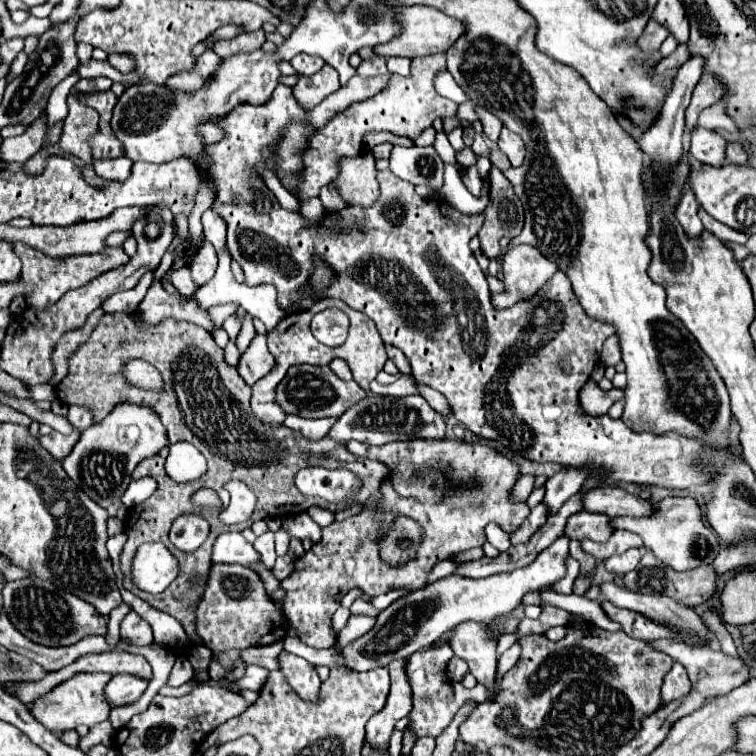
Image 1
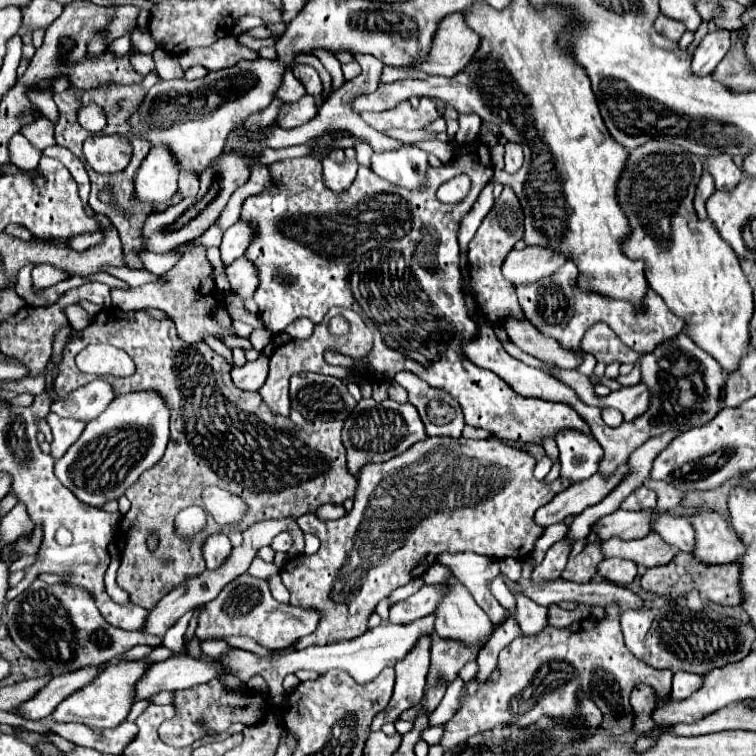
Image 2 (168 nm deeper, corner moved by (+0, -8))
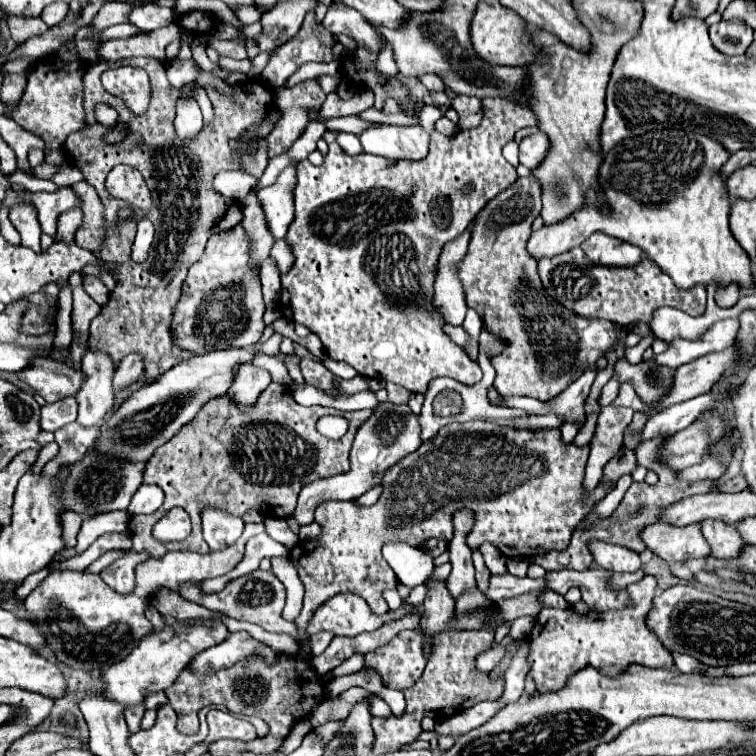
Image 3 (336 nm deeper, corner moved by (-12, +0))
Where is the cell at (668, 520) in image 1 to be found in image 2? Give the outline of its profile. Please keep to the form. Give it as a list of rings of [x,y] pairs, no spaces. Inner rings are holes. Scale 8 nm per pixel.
[[[698,510],[688,520],[694,528],[694,550],[690,554],[704,566],[734,562],[744,552],[736,532],[716,512]]]

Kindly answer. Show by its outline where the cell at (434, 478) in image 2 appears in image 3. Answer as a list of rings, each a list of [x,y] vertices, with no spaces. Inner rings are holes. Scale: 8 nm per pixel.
[[[450,424],[450,426],[444,426],[432,440],[424,442],[416,452],[412,452],[410,456],[406,456],[402,462],[398,462],[396,466],[392,466],[392,468],[384,474],[384,478],[382,478],[384,492],[382,492],[380,500],[378,500],[374,506],[360,506],[360,504],[356,504],[356,502],[342,500],[326,500],[326,502],[322,502],[322,504],[316,508],[316,524],[320,524],[320,528],[322,528],[320,536],[318,536],[316,540],[298,542],[298,546],[292,548],[292,552],[290,552],[290,558],[292,558],[292,562],[294,562],[296,570],[298,570],[298,576],[300,576],[302,584],[304,584],[304,590],[306,590],[306,594],[304,594],[304,608],[302,608],[300,616],[294,620],[296,626],[298,626],[298,632],[300,632],[298,640],[300,640],[300,642],[308,640],[308,636],[304,636],[304,628],[308,626],[308,620],[312,618],[312,612],[316,612],[316,608],[320,608],[320,604],[324,604],[324,600],[328,600],[328,598],[332,598],[334,594],[340,594],[340,592],[354,592],[354,594],[362,596],[362,598],[368,602],[368,606],[372,608],[374,614],[386,614],[386,612],[388,612],[388,604],[386,604],[386,600],[382,598],[382,592],[384,592],[386,588],[396,588],[396,574],[392,572],[392,568],[388,566],[388,562],[382,558],[382,546],[384,546],[386,542],[390,542],[390,540],[396,540],[396,538],[398,538],[398,540],[406,540],[406,542],[410,542],[412,546],[420,546],[420,544],[422,544],[424,540],[428,540],[428,538],[452,540],[452,512],[454,512],[454,510],[470,508],[470,510],[476,512],[476,526],[474,526],[472,532],[468,534],[468,544],[472,544],[472,548],[476,548],[476,546],[480,546],[480,544],[484,544],[484,542],[492,542],[494,546],[498,546],[498,550],[500,550],[506,558],[516,558],[516,556],[530,556],[530,558],[532,558],[532,556],[534,556],[536,552],[540,552],[540,550],[564,550],[564,548],[568,548],[574,526],[576,526],[580,520],[584,520],[588,514],[592,514],[594,506],[614,488],[614,484],[604,484],[604,482],[600,482],[590,494],[584,492],[582,482],[584,482],[584,468],[586,468],[588,452],[590,452],[590,446],[578,448],[578,446],[574,446],[572,442],[570,442],[570,444],[564,444],[564,440],[562,440],[558,428],[544,428],[544,430],[532,432],[532,430],[516,430],[516,428],[512,428],[512,426],[504,426],[504,430],[500,428],[500,430],[490,430],[490,432],[466,432],[466,430],[462,430],[462,426],[458,426],[458,424]]]

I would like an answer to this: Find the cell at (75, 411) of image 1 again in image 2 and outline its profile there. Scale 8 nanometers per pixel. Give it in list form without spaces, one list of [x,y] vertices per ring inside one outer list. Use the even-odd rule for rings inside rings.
[[[98,378],[98,380],[94,380],[86,386],[70,392],[66,398],[54,400],[52,402],[52,412],[60,414],[64,418],[90,422],[96,416],[100,416],[112,400],[114,400],[112,386]]]

